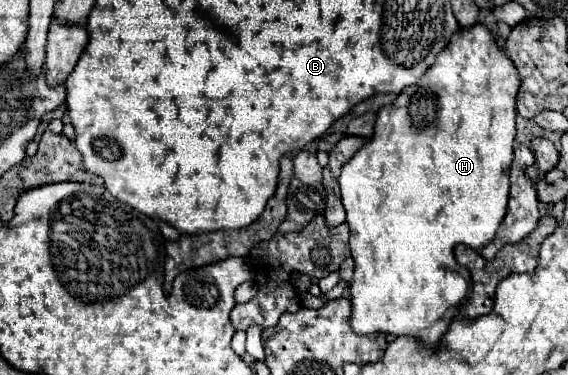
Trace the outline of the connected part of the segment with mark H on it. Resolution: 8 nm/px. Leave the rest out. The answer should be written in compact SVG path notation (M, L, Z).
M477 24L473 28L461 28L447 48L437 56L435 64L421 76L421 80L409 88L405 88L389 106L383 106L377 112L377 122L375 122L375 134L373 138L345 164L341 176L339 176L339 186L341 186L341 200L347 212L347 224L351 228L351 238L349 238L349 248L351 256L355 260L355 276L349 286L351 290L351 318L349 326L353 332L369 336L369 334L391 334L391 336L409 336L417 340L417 344L429 346L435 350L441 344L441 338L445 336L449 324L455 318L455 312L465 304L469 298L469 270L461 264L457 264L453 256L455 244L464 244L473 249L482 249L495 238L495 232L499 230L499 224L507 212L507 200L509 200L509 166L513 160L513 140L515 140L515 96L519 90L519 76L513 66L513 62L501 52L497 46L495 38L491 32L483 26Z

